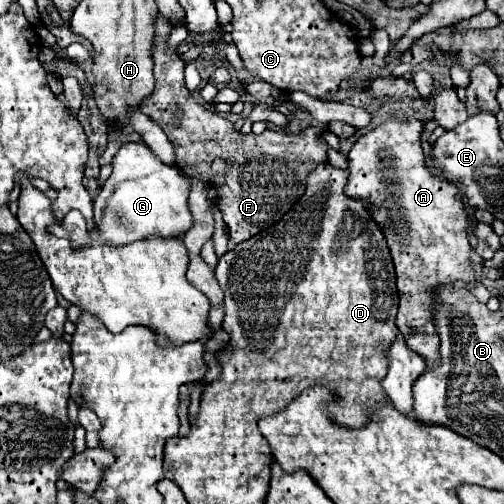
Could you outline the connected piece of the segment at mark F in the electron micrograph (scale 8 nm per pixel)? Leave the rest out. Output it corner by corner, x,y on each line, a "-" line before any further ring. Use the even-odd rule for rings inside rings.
158,15
154,21
154,29
156,43
152,45
152,61
156,89
144,103
140,103
140,111
154,119
166,131
170,143
174,145
176,163
182,167
184,173
220,189
216,205
224,215
224,223
228,229
228,249
232,249
244,239
250,239
252,235
276,223
304,193
308,171
316,167
316,163
326,161
328,145
320,137
322,129
326,127
314,125
302,129
300,133
290,133
284,127
270,127
260,135
244,135
236,131
232,121
200,105
186,88
185,62
178,54
166,52
168,35
172,31
168,19
-
176,122
180,123
178,127
174,126
-
214,157
224,157
228,161
224,173
212,173
210,163

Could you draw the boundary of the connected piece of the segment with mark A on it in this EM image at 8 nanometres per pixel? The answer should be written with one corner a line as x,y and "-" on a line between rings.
388,113
388,119
370,133
358,137
348,155
348,185
346,195
366,201
372,217
386,235
386,243
396,269
396,285
400,309
396,325
404,335
406,345
420,353
430,367
440,363
440,339
432,325
430,291
452,281
474,281
468,239
468,215
464,211
460,191
444,179
428,173
420,133
424,123
414,117
398,117

